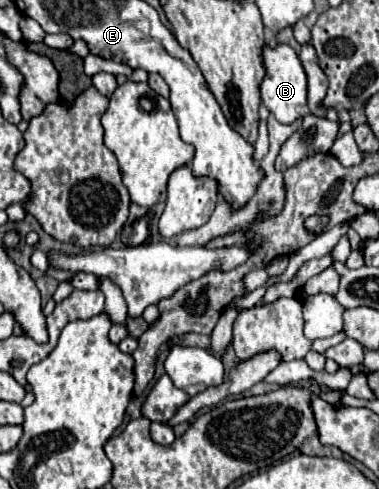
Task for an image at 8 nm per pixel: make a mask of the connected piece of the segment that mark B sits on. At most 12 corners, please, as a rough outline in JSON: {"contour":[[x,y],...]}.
{"contour":[[289,44],[263,46],[261,100],[291,124],[307,104],[307,78]]}

